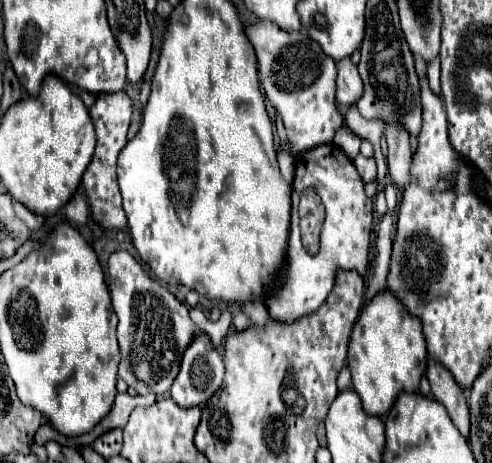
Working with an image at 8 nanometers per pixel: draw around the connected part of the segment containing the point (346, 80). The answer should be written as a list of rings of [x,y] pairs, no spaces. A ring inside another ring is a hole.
[[[350,58],[340,60],[336,64],[338,68],[338,78],[336,78],[336,98],[340,104],[352,106],[358,96],[362,96],[364,84],[362,78],[358,76],[358,68],[350,62]]]

